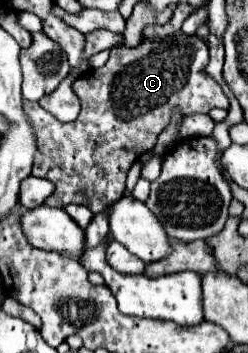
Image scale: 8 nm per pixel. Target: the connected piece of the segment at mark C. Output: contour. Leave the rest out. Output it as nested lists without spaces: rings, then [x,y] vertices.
[[[177,32],[165,40],[143,40],[135,48],[117,46],[111,50],[109,60],[103,68],[89,70],[75,80],[75,94],[81,100],[81,112],[75,122],[63,124],[45,112],[38,102],[23,99],[23,112],[29,116],[35,138],[37,138],[37,156],[33,160],[33,176],[47,178],[55,184],[55,192],[45,200],[47,206],[63,208],[67,204],[83,204],[93,214],[103,212],[109,204],[115,204],[125,194],[125,178],[133,162],[155,146],[157,136],[173,118],[173,110],[179,114],[203,112],[207,114],[213,108],[229,108],[229,100],[223,94],[221,86],[203,72],[209,62],[209,48],[199,36],[185,36]]]

